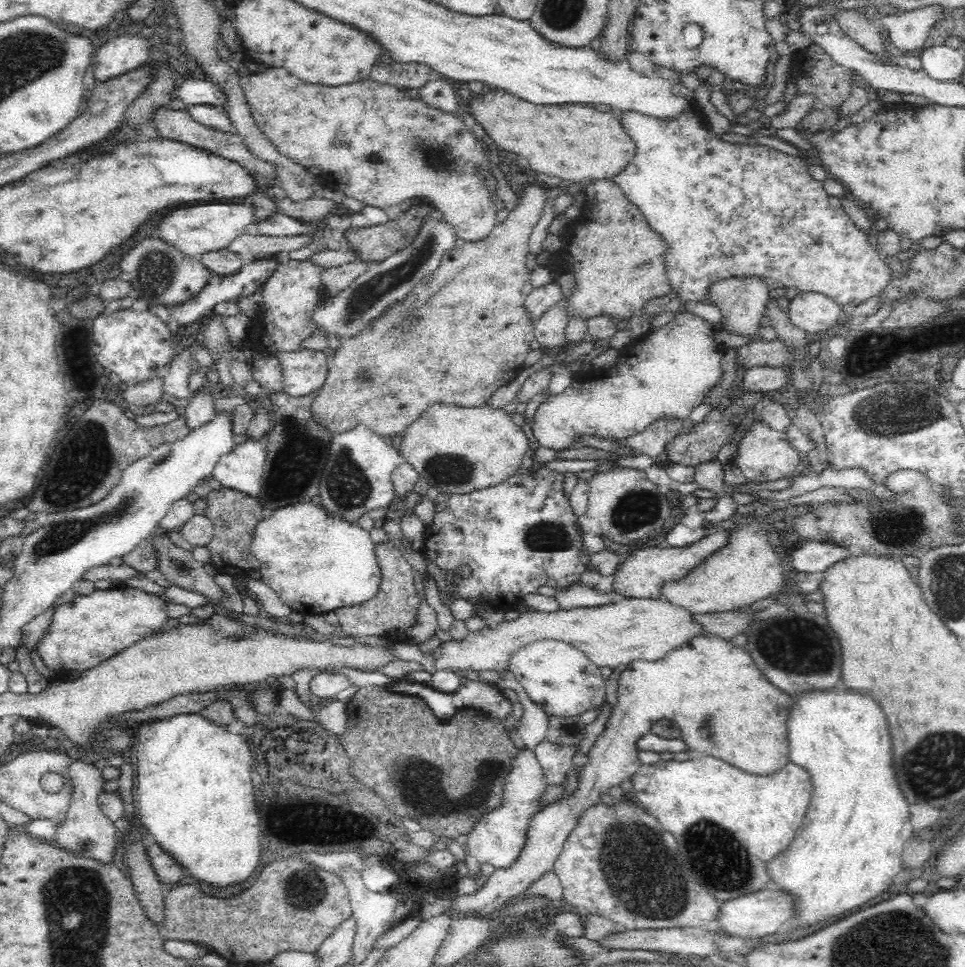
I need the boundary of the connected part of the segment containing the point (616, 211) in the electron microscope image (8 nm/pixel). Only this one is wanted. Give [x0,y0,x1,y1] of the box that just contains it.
[546,180,670,322]

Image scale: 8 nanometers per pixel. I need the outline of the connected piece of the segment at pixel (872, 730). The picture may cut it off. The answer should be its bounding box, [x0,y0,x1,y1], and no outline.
[713,687,911,940]

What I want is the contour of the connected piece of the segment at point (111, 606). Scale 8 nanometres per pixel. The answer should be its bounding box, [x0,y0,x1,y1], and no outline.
[37,587,171,672]

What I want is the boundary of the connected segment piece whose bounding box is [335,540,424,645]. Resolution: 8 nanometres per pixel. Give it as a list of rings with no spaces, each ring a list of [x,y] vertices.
[[[382,541],[375,545],[375,554],[377,555],[378,565],[382,572],[382,584],[380,592],[374,600],[361,605],[342,607],[336,609],[335,613],[340,623],[338,624],[337,633],[346,637],[370,638],[377,636],[378,638],[386,638],[390,644],[400,643],[408,644],[411,640],[412,644],[418,644],[410,636],[408,630],[412,630],[414,626],[418,626],[421,621],[421,615],[418,613],[424,598],[417,595],[414,586],[414,571],[404,558],[400,549],[389,541]]]

